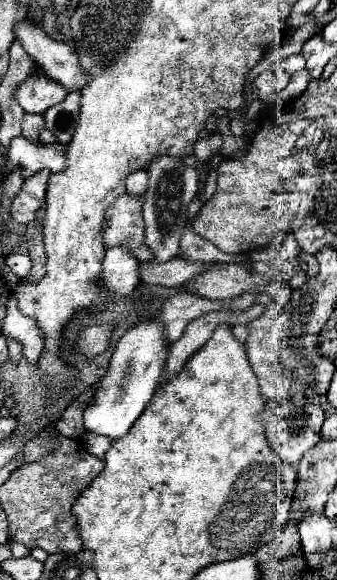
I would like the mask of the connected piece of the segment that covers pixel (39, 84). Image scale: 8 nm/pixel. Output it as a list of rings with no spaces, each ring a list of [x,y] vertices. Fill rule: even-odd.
[[[34,73],[16,89],[16,101],[24,113],[46,113],[52,105],[64,101],[66,89],[42,73]]]

